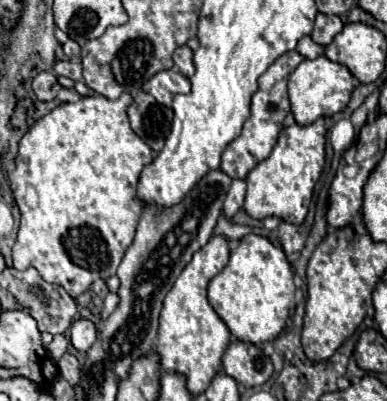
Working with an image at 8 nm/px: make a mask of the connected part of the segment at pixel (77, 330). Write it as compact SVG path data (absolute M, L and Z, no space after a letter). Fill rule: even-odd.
M74 320L70 328L70 342L78 352L86 352L96 340L96 328L90 320Z

